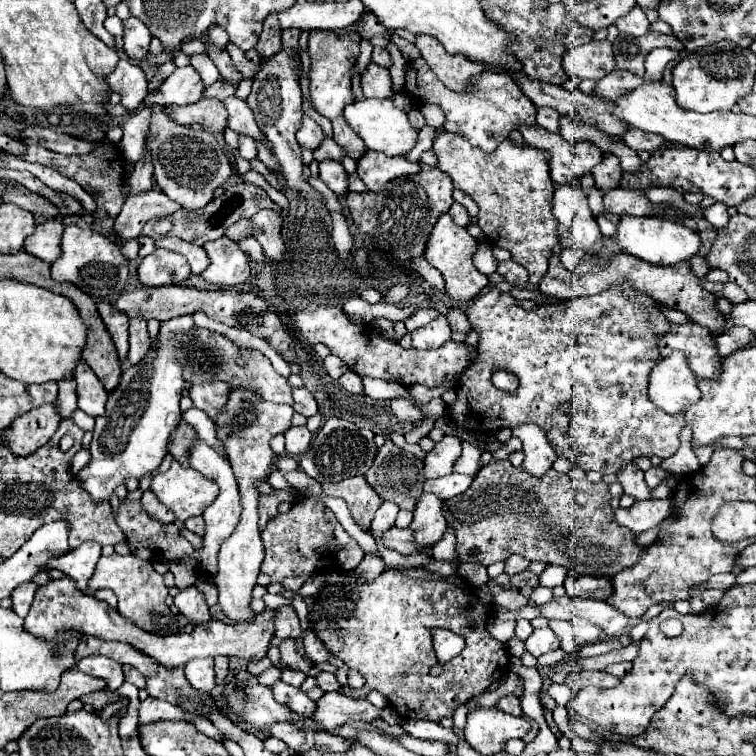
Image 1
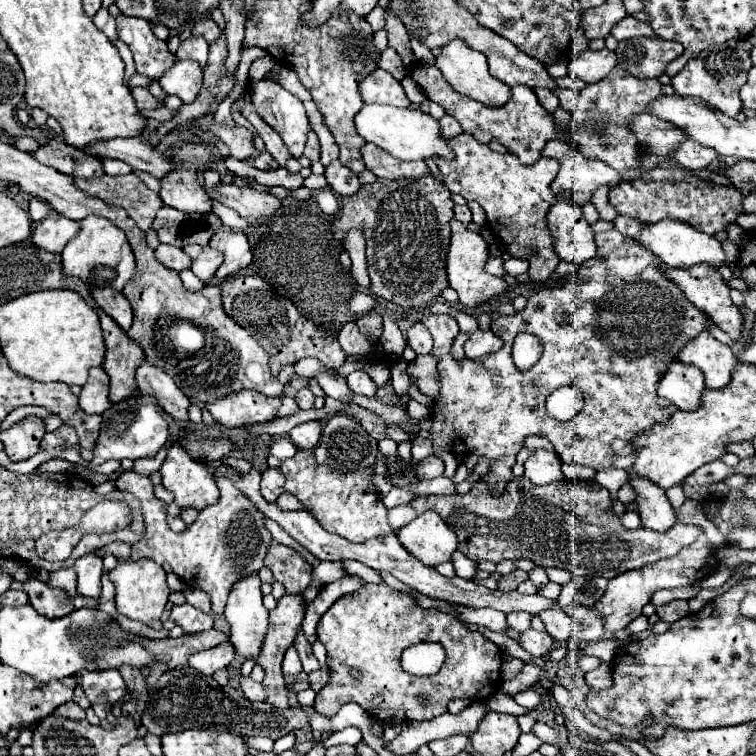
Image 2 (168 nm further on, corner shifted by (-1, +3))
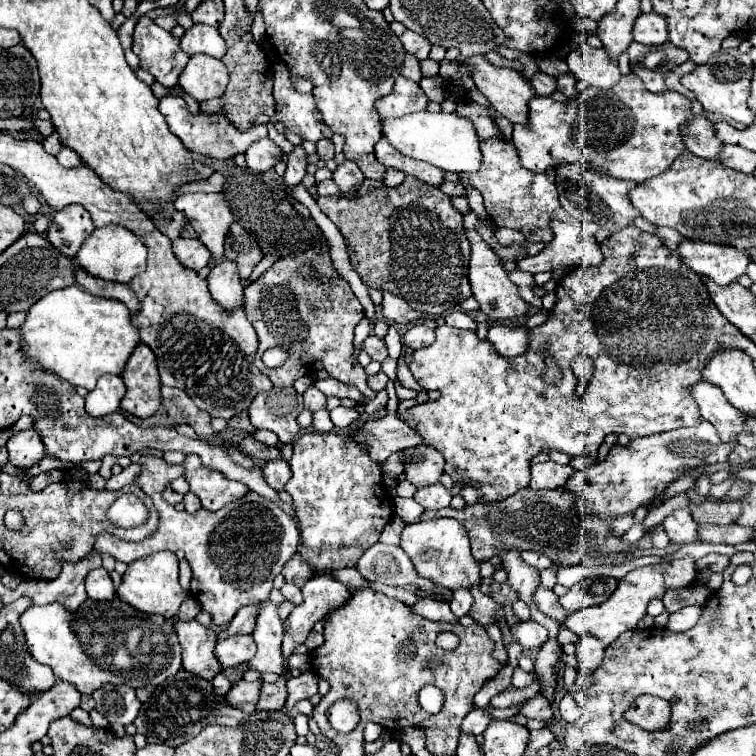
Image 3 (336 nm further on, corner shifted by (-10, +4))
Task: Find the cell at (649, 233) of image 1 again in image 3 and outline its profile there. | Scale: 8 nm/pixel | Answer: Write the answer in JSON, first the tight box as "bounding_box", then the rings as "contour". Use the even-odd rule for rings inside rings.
{"bounding_box":[678,239,750,285],"contour":[[[684,239],[678,245],[680,261],[696,271],[698,275],[710,277],[718,285],[728,285],[744,275],[750,257],[746,251],[740,251],[732,245],[706,243],[706,241],[690,241]]]}

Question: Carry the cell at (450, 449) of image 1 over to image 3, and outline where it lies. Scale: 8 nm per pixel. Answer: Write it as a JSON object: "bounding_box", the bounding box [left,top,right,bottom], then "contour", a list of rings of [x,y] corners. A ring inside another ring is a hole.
{"bounding_box":[404,445,444,487],"contour":[[[428,445],[406,449],[404,451],[404,473],[406,473],[406,479],[416,487],[438,483],[438,479],[444,473],[444,457]]]}

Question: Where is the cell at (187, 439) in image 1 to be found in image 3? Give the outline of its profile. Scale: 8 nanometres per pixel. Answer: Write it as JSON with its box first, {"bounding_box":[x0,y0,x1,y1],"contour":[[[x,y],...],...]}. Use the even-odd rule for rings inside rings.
{"bounding_box":[238,435,280,461],"contour":[[[252,435],[244,437],[244,439],[242,439],[242,443],[238,445],[238,449],[240,449],[244,455],[252,457],[252,459],[256,457],[256,459],[270,461],[270,459],[276,459],[276,457],[280,457],[280,451],[278,451],[276,447],[268,447],[268,445],[264,445],[264,443],[256,441]]]}

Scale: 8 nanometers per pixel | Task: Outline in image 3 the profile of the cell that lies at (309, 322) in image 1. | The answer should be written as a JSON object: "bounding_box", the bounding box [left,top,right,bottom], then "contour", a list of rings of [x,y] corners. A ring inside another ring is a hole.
{"bounding_box":[488,325,528,357],"contour":[[[506,325],[490,327],[488,341],[504,357],[522,355],[526,351],[526,345],[528,345],[528,337],[526,337],[524,327],[506,327]]]}

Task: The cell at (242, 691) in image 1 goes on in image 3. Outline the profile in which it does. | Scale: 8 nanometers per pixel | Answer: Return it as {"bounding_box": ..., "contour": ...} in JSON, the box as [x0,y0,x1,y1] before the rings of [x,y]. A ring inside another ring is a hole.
{"bounding_box":[228,679,262,711],"contour":[[[240,679],[232,685],[232,691],[228,691],[228,703],[234,707],[240,707],[242,711],[256,711],[256,703],[260,697],[260,685],[262,681],[246,681]]]}

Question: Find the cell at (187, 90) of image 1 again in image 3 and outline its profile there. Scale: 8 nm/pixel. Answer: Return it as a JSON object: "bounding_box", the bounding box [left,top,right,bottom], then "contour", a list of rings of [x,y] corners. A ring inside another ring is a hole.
{"bounding_box":[178,55,228,103],"contour":[[[192,55],[180,73],[178,85],[198,103],[220,97],[228,85],[228,71],[220,59],[208,55]]]}

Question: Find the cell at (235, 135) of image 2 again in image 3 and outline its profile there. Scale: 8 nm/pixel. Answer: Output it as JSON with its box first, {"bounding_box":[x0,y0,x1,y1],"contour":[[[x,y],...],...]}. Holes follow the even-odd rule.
{"bounding_box":[244,137,282,171],"contour":[[[264,137],[264,139],[256,141],[244,155],[246,155],[248,169],[252,169],[252,171],[268,171],[280,161],[282,151],[268,137]]]}

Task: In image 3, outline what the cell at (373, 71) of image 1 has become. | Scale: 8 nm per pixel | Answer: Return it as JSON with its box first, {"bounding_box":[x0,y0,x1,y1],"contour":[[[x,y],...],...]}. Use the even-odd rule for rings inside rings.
{"bounding_box":[376,75,428,119],"contour":[[[400,75],[392,87],[392,93],[376,101],[376,111],[384,119],[384,115],[406,115],[414,111],[424,111],[426,105],[428,99],[420,89],[420,85]]]}

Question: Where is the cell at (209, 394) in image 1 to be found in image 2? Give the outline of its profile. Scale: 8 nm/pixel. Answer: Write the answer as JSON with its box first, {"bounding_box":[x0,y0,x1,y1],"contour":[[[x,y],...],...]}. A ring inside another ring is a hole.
{"bounding_box":[207,390,281,428],"contour":[[[241,390],[223,400],[207,404],[213,418],[227,428],[239,428],[249,424],[263,424],[275,420],[281,398],[269,398],[255,390]]]}

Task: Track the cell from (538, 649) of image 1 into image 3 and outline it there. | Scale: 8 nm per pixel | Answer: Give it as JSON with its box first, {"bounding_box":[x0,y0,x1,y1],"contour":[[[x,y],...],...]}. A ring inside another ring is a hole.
{"bounding_box":[512,621,548,651],"contour":[[[534,621],[516,625],[512,629],[512,635],[524,647],[524,651],[538,651],[548,641],[548,631]]]}

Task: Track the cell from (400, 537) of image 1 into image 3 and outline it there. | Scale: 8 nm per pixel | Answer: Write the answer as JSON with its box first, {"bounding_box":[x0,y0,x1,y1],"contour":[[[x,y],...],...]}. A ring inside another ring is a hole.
{"bounding_box":[286,433,392,571],"contour":[[[306,433],[294,443],[292,459],[288,461],[292,467],[292,479],[286,483],[286,491],[292,495],[294,507],[298,511],[302,547],[300,555],[312,563],[316,571],[322,569],[340,569],[340,567],[354,567],[356,559],[376,543],[376,537],[392,519],[392,505],[382,487],[382,469],[378,463],[370,459],[356,443],[342,435],[320,435],[320,433]]]}

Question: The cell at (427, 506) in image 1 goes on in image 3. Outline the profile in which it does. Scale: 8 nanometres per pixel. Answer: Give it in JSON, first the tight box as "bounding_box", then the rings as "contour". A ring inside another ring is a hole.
{"bounding_box":[400,517,480,589],"contour":[[[434,517],[434,519],[410,523],[402,531],[400,547],[412,559],[416,571],[422,577],[432,579],[434,583],[438,583],[446,589],[458,589],[458,587],[470,589],[474,583],[480,583],[480,573],[478,573],[480,565],[472,559],[468,533],[466,533],[464,525],[456,519]]]}

